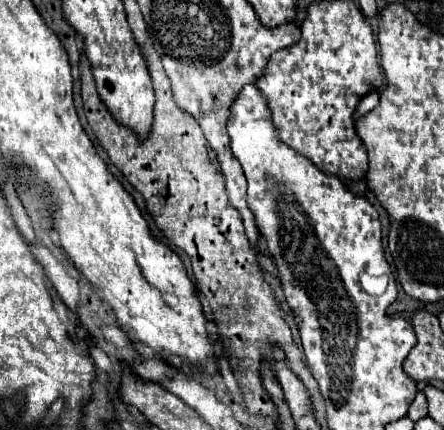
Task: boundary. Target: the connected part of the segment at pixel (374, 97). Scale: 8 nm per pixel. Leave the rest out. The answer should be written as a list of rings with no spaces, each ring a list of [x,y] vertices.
[[[372,91],[372,93],[368,93],[362,101],[360,101],[360,107],[356,109],[356,117],[360,117],[360,115],[366,115],[368,111],[372,111],[374,107],[376,107],[376,103],[378,103],[378,91]]]

